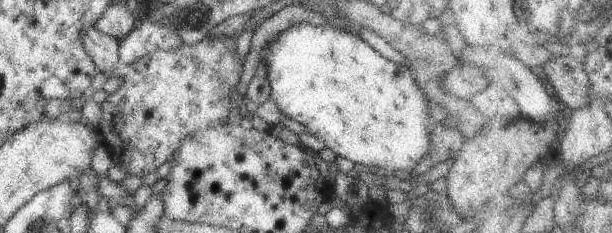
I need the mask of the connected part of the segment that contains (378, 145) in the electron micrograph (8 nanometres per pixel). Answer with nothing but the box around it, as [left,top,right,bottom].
[263,22,434,172]

